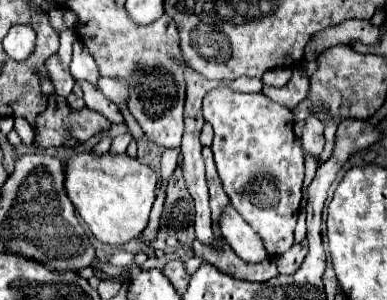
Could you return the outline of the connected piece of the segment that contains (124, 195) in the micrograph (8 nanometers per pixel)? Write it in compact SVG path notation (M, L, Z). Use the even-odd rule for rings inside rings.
M84 151L68 157L64 167L64 189L78 215L86 221L98 241L116 247L138 237L148 225L150 209L156 197L156 183L158 175L154 169L142 165L126 153L96 155L94 151Z

